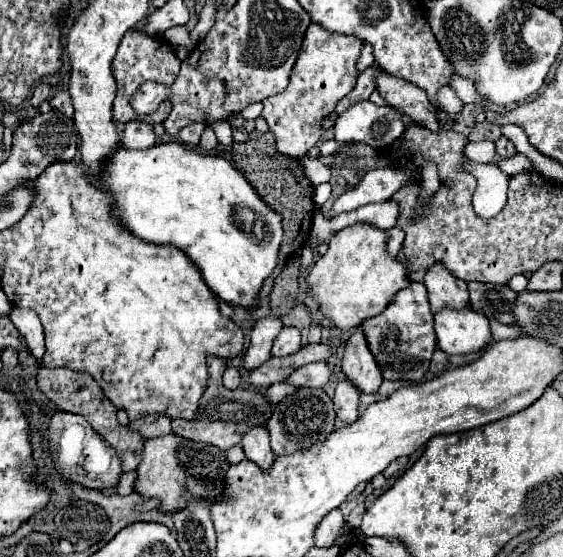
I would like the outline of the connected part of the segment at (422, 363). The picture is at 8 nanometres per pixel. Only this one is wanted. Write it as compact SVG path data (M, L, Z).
M410 283L406 289L400 289L394 295L394 301L390 301L390 305L386 305L378 317L370 317L362 323L362 329L386 381L406 379L420 383L424 379L436 347L436 335L432 327L432 311L428 305L426 287L422 283Z

